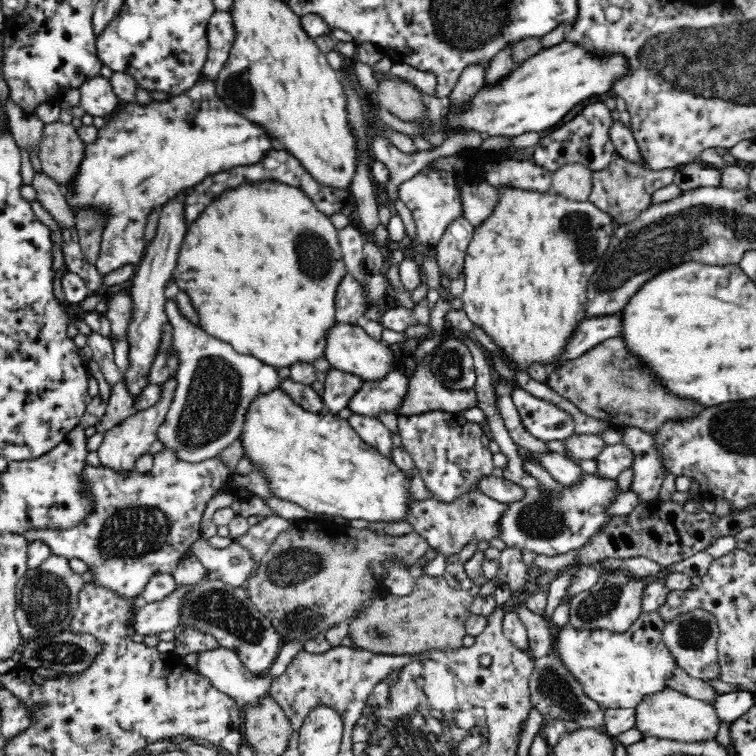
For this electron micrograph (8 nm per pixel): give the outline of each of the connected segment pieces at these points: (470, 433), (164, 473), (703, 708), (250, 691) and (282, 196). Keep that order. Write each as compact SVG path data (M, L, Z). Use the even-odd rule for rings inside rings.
M430 411L412 416L397 416L397 432L406 452L420 471L420 476L431 491L430 498L452 502L477 489L477 480L490 476L494 470L493 453L488 449L491 435L482 425L472 424L460 412Z
M164 448L154 454L154 466L147 474L133 471L122 475L106 467L86 466L79 478L87 492L91 492L91 511L69 529L28 529L23 535L28 542L41 540L50 547L52 555L66 556L68 560L82 559L94 571L94 583L104 586L122 597L142 596L146 583L156 573L170 573L189 552L190 545L201 537L200 520L208 502L218 494L218 490L230 480L231 471L220 457L204 462L190 463L180 460L172 450Z
M664 688L662 692L656 692L656 694L648 694L635 710L636 729L643 736L664 738L665 740L708 742L708 740L716 738L722 723L716 715L714 706L670 688Z
M222 645L200 653L198 656L198 668L201 676L208 678L208 681L214 685L218 691L232 698L242 711L246 710L246 708L250 708L250 706L260 704L260 700L262 700L266 694L269 694L274 681L271 675L267 673L260 676L251 674L240 661L238 653Z
M280 182L242 184L236 190L226 190L212 204L206 205L205 210L200 214L200 218L190 224L188 232L184 236L177 266L173 271L173 278L179 286L179 290L184 291L190 297L192 306L198 313L201 328L212 337L231 344L236 352L254 356L275 368L289 367L295 362L312 364L316 359L324 357L328 330L336 324L336 289L342 277L348 273L338 240L338 230L329 217L314 205L313 200L300 187L281 184Z

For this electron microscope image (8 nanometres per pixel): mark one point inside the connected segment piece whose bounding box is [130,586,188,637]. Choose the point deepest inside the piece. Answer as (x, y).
(153, 618)

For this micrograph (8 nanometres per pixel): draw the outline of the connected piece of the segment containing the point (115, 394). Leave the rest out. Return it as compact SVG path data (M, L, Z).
M122 379L112 386L105 414L95 424L92 431L97 431L102 435L106 434L108 430L112 430L122 420L136 414L138 410L134 408L133 404L134 400L127 391L125 382Z

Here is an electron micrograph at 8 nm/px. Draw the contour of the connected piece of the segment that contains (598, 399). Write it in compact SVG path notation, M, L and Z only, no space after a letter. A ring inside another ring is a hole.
M622 337L607 338L604 342L597 344L594 348L587 350L582 356L568 360L559 368L549 372L547 384L556 391L558 395L569 400L576 408L582 411L586 416L604 421L611 425L613 429L624 429L629 425L634 425L646 432L654 434L663 422L672 419L687 419L697 415L703 408L698 402L682 400L679 396L672 396L669 392L664 392L658 382L654 382L652 374L648 374L646 366L641 364L638 358L634 358L625 347Z

